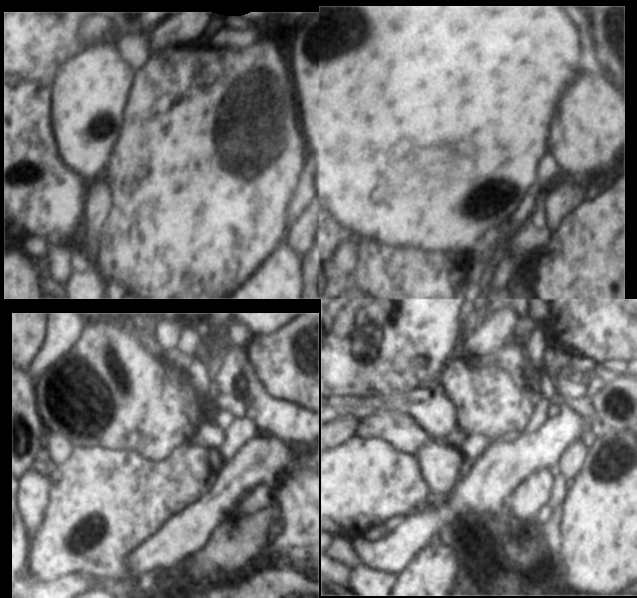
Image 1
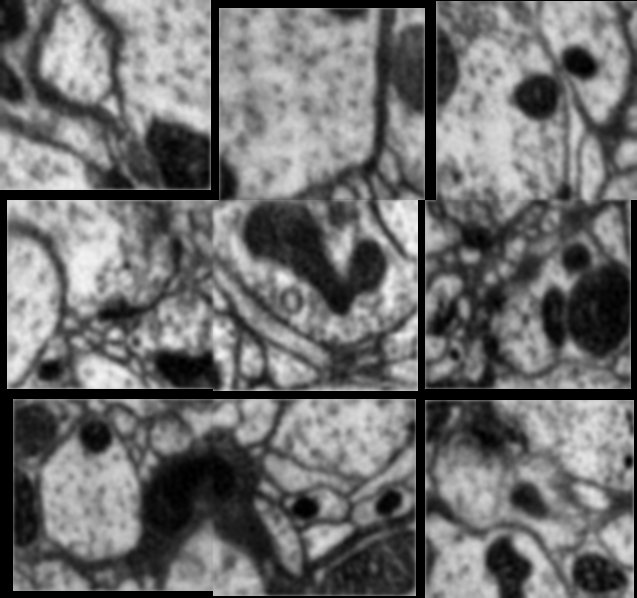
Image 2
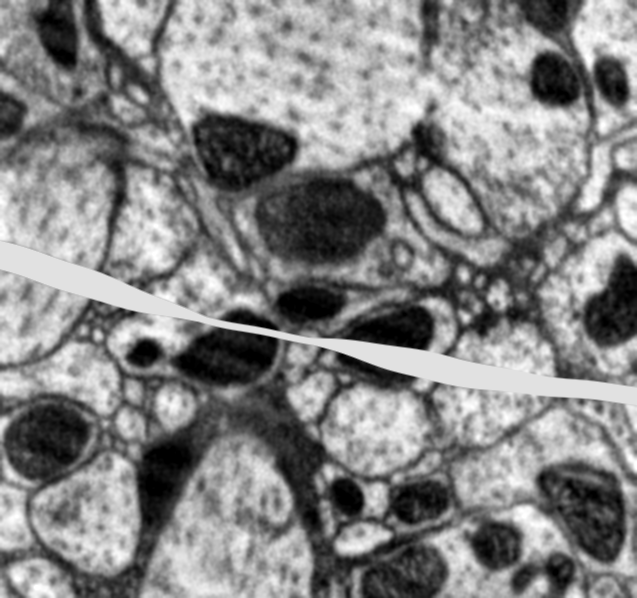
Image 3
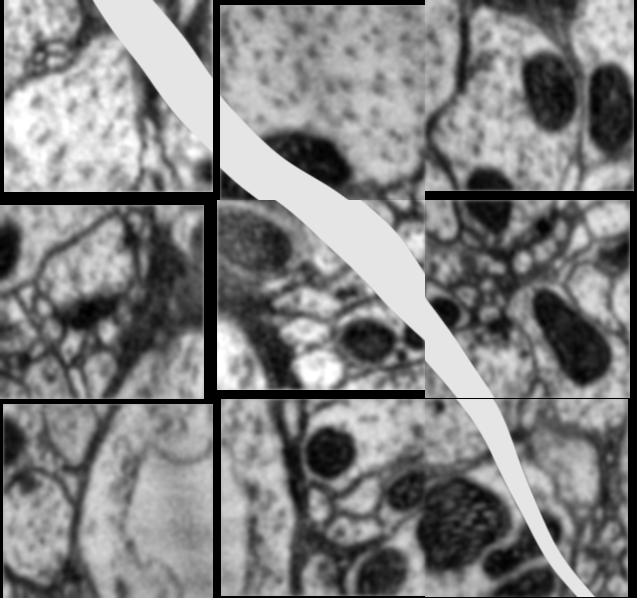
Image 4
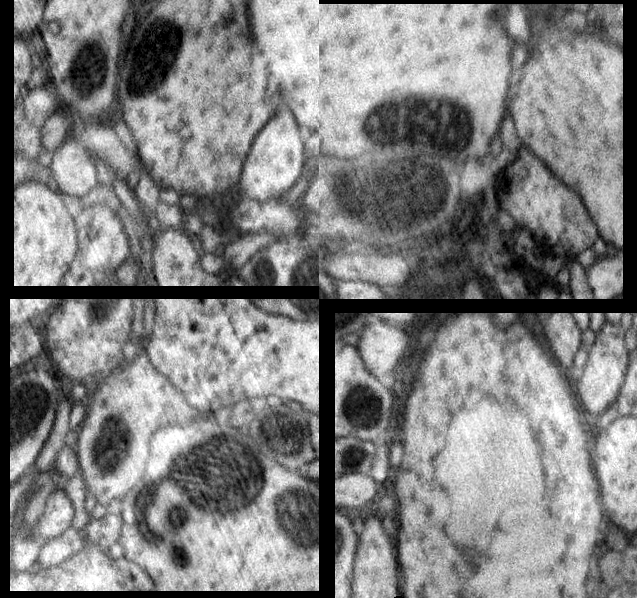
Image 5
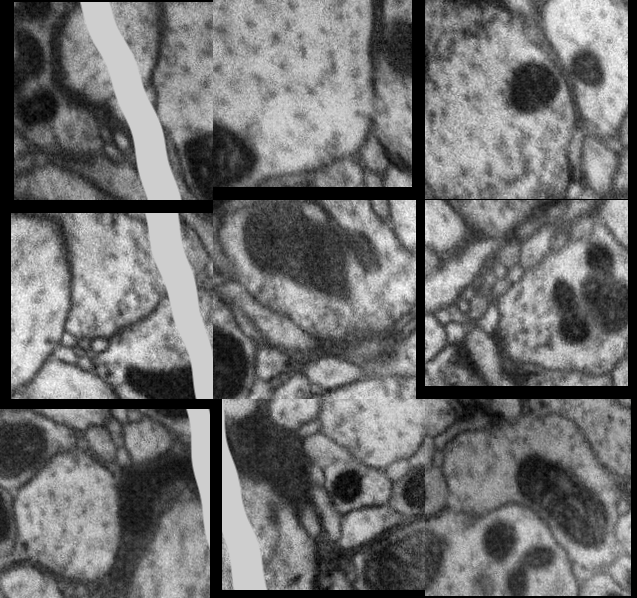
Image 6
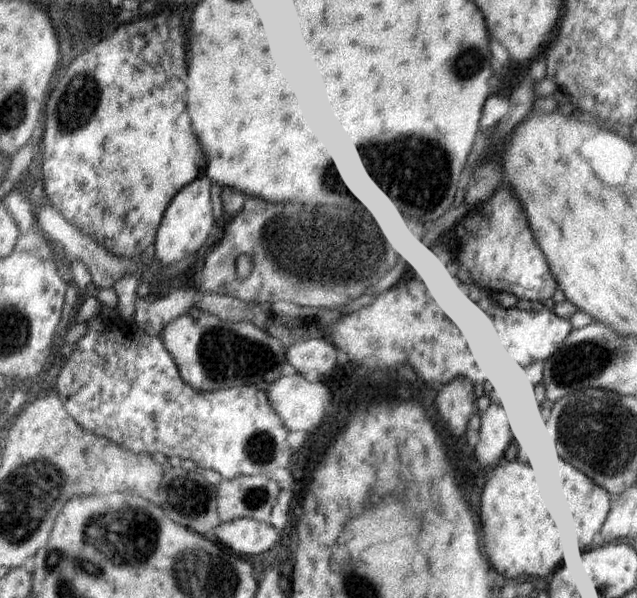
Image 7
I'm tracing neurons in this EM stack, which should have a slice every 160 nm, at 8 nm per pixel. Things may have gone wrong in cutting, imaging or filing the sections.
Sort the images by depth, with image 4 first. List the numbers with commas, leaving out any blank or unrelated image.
4, 5, 7, 3, 6, 2, 1

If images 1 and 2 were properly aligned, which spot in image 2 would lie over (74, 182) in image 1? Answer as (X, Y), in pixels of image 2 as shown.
(605, 106)

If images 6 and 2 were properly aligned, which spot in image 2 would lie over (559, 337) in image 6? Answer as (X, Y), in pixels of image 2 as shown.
(548, 344)

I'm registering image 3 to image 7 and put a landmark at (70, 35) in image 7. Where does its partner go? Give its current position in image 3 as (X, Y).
(564, 22)

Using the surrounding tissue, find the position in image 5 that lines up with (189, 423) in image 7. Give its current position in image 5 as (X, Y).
(282, 364)

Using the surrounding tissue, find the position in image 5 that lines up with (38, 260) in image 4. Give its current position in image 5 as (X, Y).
(603, 198)

